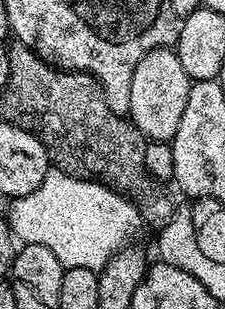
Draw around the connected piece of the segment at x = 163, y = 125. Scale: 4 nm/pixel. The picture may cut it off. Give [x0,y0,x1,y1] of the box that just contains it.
[130,47,191,143]

